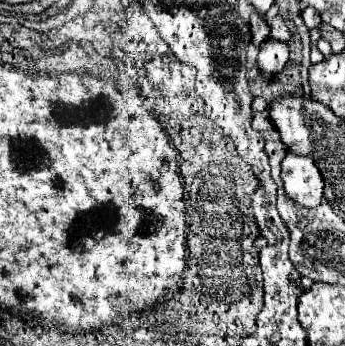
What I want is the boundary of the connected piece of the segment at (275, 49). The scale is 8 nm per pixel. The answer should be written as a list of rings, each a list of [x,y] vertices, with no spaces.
[[[265,39],[261,43],[261,51],[257,57],[257,67],[261,73],[265,75],[275,75],[281,73],[283,67],[289,61],[289,47],[283,41],[273,41],[273,39]]]

